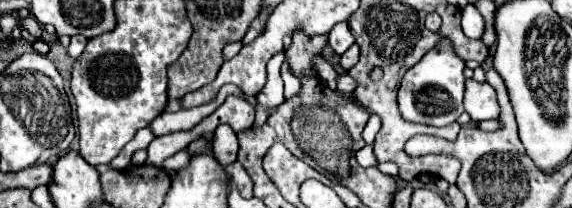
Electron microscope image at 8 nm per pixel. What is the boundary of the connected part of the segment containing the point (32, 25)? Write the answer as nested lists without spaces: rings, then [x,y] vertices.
[[[26,17],[26,19],[18,19],[18,23],[34,37],[34,39],[40,39],[40,35],[42,35],[42,29],[40,29],[40,25],[38,25],[38,21],[34,19],[34,17]]]

